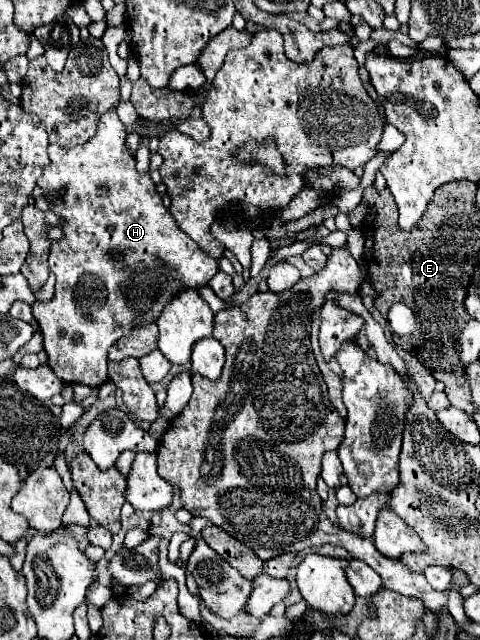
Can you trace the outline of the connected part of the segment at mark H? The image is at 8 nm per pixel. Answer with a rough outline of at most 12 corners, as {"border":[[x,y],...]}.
{"border":[[114,110],[38,186],[64,218],[48,366],[102,386],[108,348],[218,260],[136,170]]}

